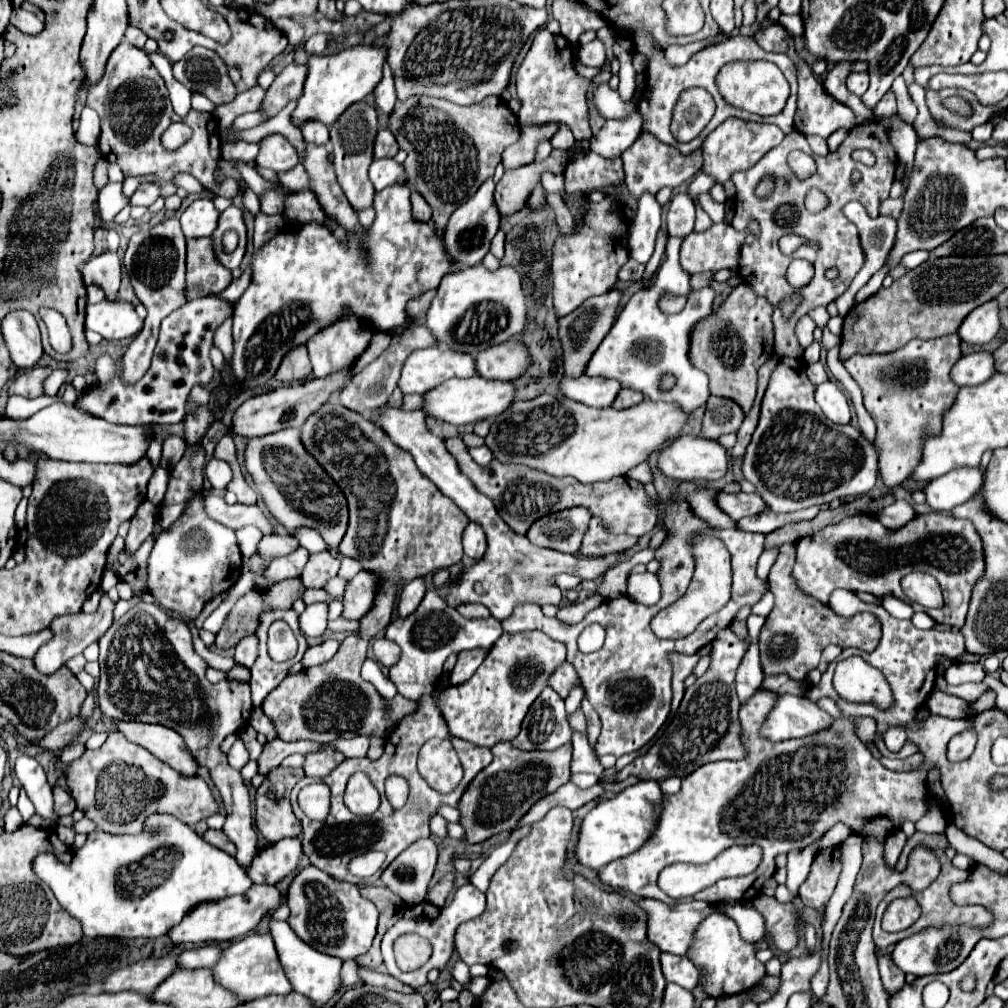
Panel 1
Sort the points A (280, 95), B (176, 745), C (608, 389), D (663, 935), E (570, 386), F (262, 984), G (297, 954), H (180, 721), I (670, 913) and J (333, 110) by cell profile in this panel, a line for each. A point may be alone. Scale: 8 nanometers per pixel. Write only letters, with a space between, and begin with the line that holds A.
A
B
C E
D I
F
G
H
J

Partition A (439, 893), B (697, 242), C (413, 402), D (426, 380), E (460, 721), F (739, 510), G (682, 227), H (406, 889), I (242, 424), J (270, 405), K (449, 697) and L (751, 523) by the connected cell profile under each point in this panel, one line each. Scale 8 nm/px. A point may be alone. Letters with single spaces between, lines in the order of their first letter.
A
B
C
D
E K
F
G
H
I J
L

